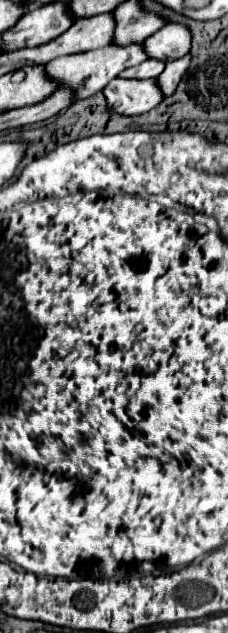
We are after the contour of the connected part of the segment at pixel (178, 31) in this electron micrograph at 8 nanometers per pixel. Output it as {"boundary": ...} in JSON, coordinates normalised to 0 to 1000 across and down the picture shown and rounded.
{"boundary":[[[728,39],[632,65],[649,93],[763,96],[833,81],[833,49],[807,39]]]}

